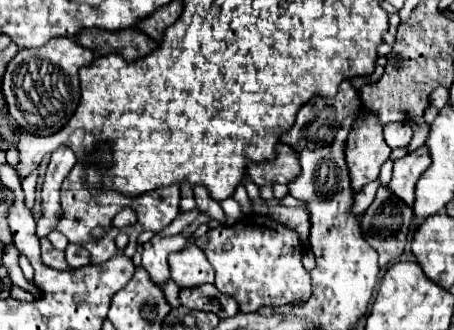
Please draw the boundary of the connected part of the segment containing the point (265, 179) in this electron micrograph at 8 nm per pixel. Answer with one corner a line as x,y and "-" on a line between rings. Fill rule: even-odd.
286,145
276,147
276,159
274,161
252,163
248,167
248,177
260,187
276,185
276,183
288,185
288,181
294,181
294,177
298,177
298,175
300,175
298,153

